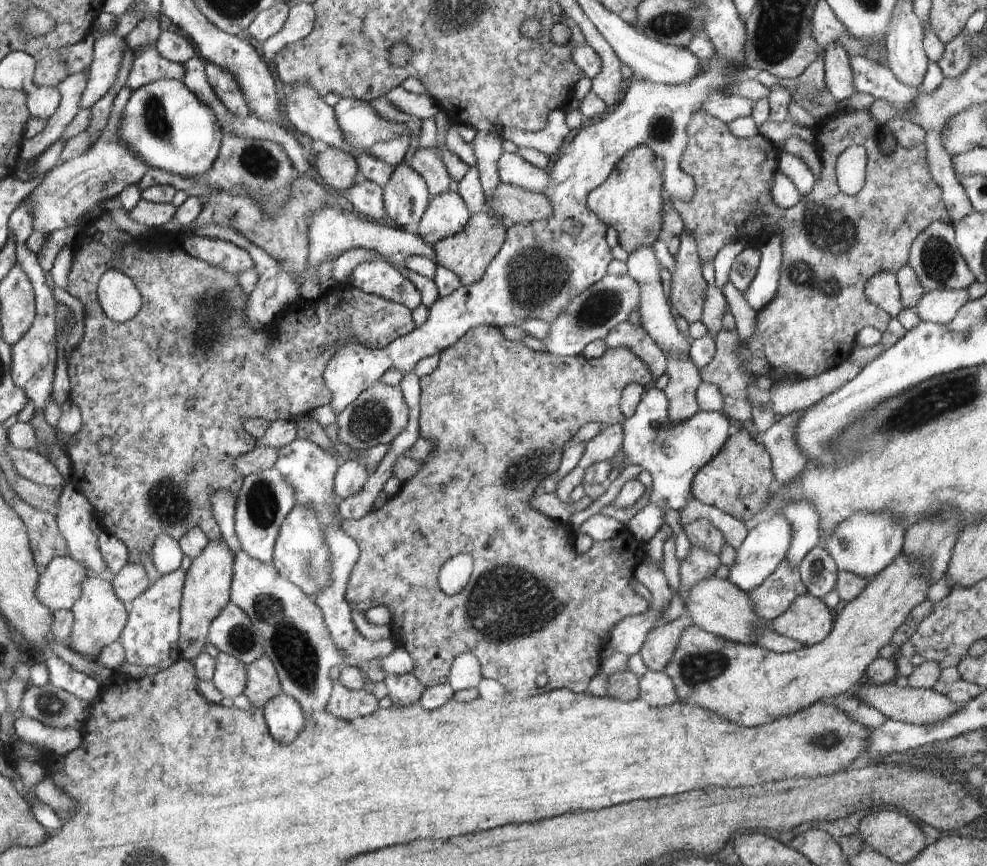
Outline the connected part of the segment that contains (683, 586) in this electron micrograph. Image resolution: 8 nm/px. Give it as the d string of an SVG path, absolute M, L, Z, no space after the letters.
M692 544L690 554L686 560L683 560L679 566L680 598L684 601L687 598L689 590L699 583L702 579L709 579L715 576L715 572L721 565L718 555L713 552L699 549Z

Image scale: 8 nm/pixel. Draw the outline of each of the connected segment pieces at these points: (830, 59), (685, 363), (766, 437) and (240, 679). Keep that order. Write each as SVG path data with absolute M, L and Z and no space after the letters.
M839 43L825 46L824 50L825 86L832 96L841 101L855 93L852 67L848 53Z
M666 351L666 374L669 381L664 387L664 394L668 397L669 407L667 418L669 424L689 419L701 410L696 398L696 389L701 381L699 368L688 357L673 357Z
M803 412L783 417L761 436L762 443L771 456L776 488L797 481L807 468L807 458L798 450L794 436L797 422Z
M220 653L215 659L215 671L211 681L226 698L234 700L243 694L247 685L247 668L234 656L226 653Z

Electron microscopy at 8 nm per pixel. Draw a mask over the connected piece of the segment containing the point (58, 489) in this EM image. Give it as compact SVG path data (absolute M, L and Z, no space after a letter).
M20 476L12 488L24 502L30 503L30 506L56 516L58 499L66 483L68 483L68 480L64 479L62 487L60 485L51 487L48 485L36 484Z

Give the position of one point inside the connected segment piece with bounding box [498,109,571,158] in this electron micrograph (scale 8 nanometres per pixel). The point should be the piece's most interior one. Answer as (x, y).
(551, 138)

